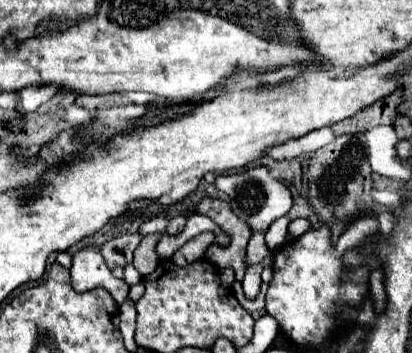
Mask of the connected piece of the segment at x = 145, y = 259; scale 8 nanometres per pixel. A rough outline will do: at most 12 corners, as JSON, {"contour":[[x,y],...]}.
{"contour":[[145,235],[133,265],[147,277],[159,263],[159,235]]}

